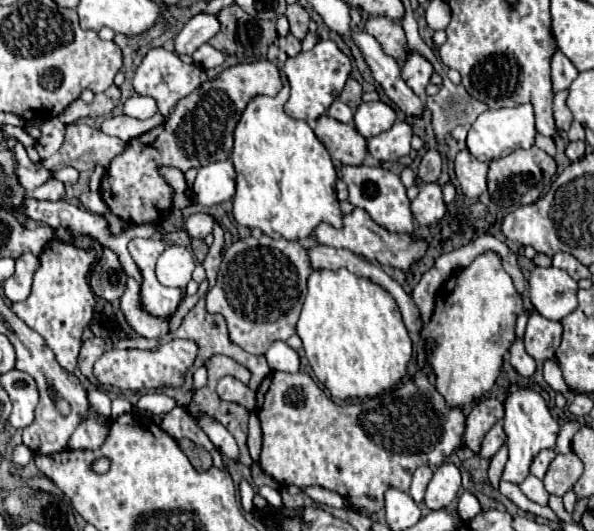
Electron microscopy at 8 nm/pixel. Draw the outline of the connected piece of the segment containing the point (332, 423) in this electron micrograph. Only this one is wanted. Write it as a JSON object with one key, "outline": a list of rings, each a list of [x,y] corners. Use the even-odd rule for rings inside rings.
{"outline":[[[427,369],[419,371],[411,381],[405,381],[377,397],[361,403],[337,405],[315,381],[299,373],[273,371],[257,389],[257,415],[263,427],[263,449],[259,465],[263,473],[271,475],[279,485],[319,485],[345,497],[353,507],[365,513],[375,513],[385,505],[385,489],[395,487],[403,493],[409,491],[411,475],[419,465],[437,467],[443,457],[449,457],[459,445],[465,423],[461,409],[447,409],[443,397],[433,389],[427,379]]]}

